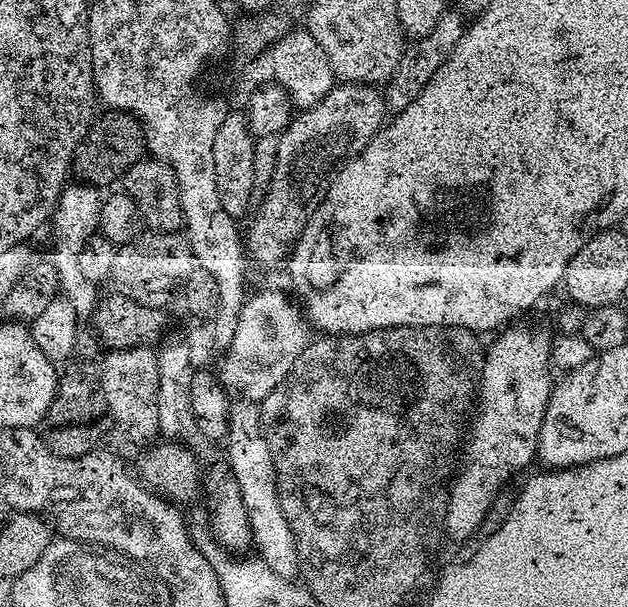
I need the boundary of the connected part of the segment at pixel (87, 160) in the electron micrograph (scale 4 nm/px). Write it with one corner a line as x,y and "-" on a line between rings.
107,109
90,124
89,132
76,147
71,164
72,174
77,175
82,184
100,187
122,180
131,165
140,160
145,153
144,131
142,127
133,127
138,120
125,111

